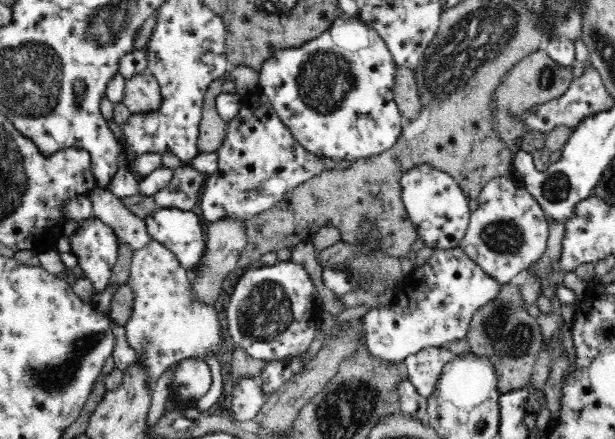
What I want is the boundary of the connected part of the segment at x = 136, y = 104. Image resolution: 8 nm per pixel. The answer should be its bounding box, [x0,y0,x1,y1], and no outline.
[122,72,162,115]

